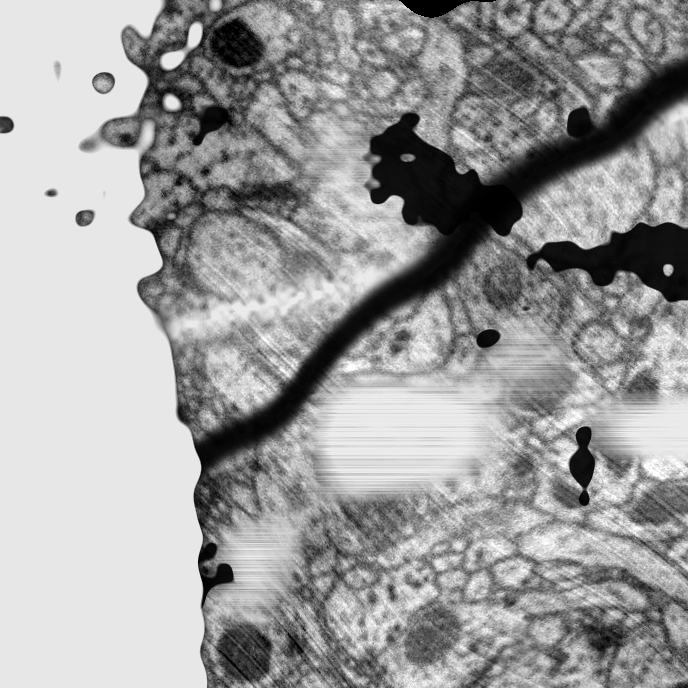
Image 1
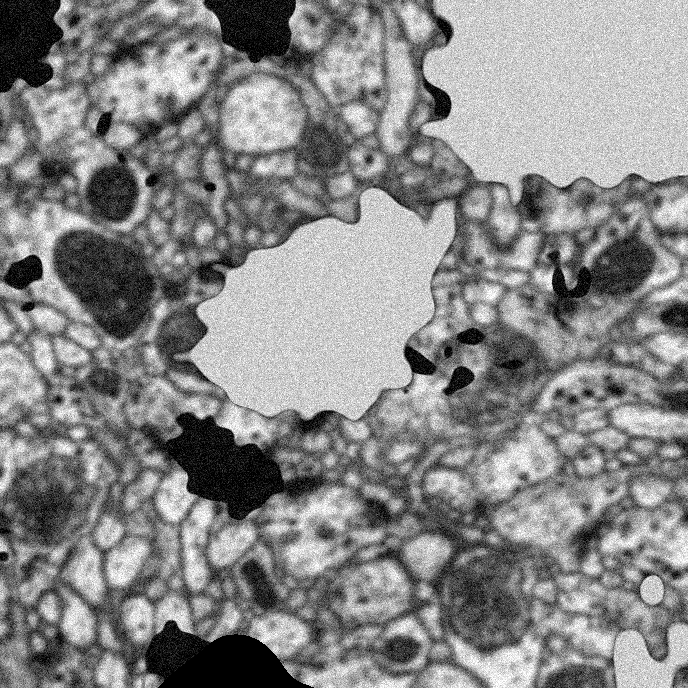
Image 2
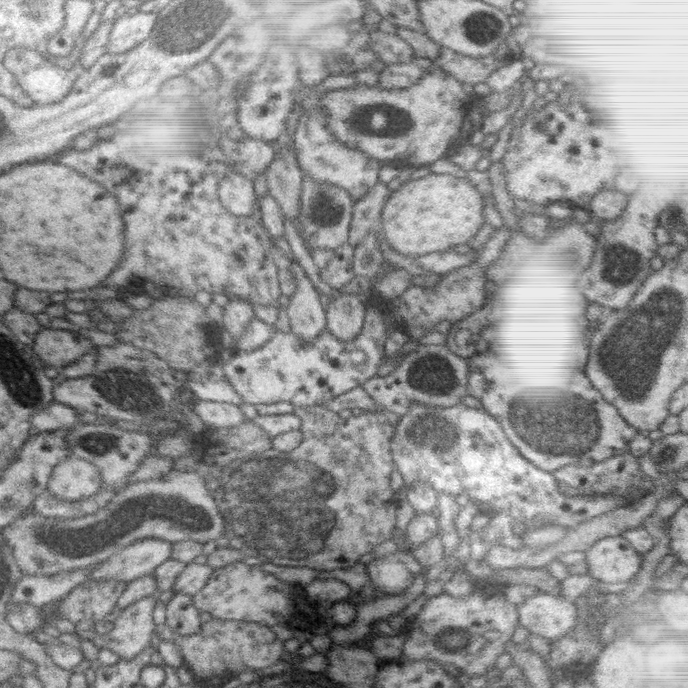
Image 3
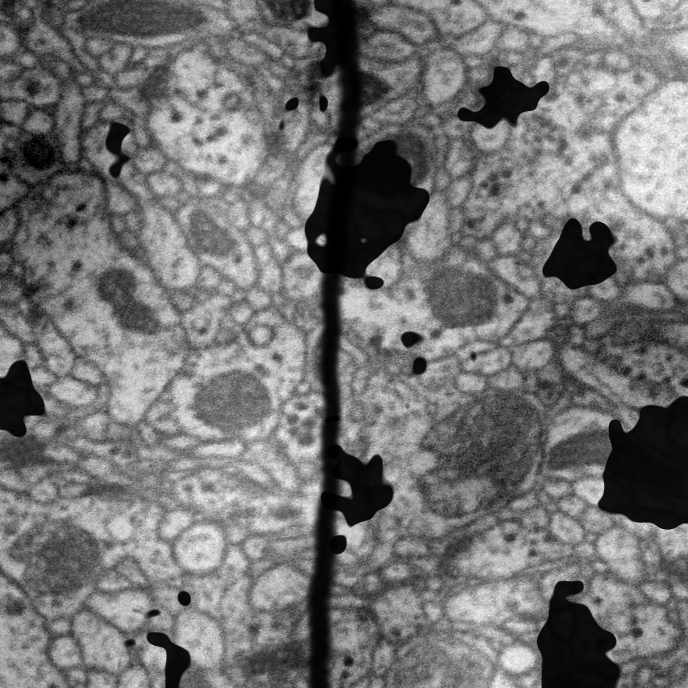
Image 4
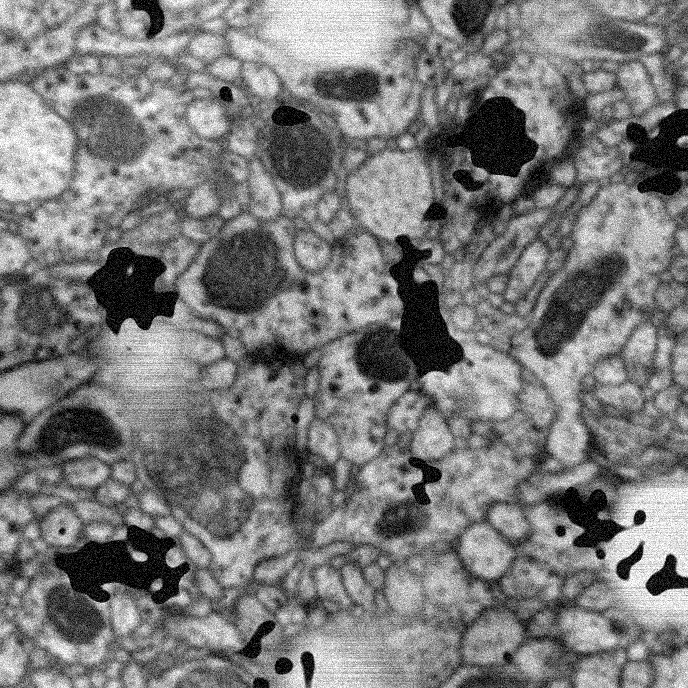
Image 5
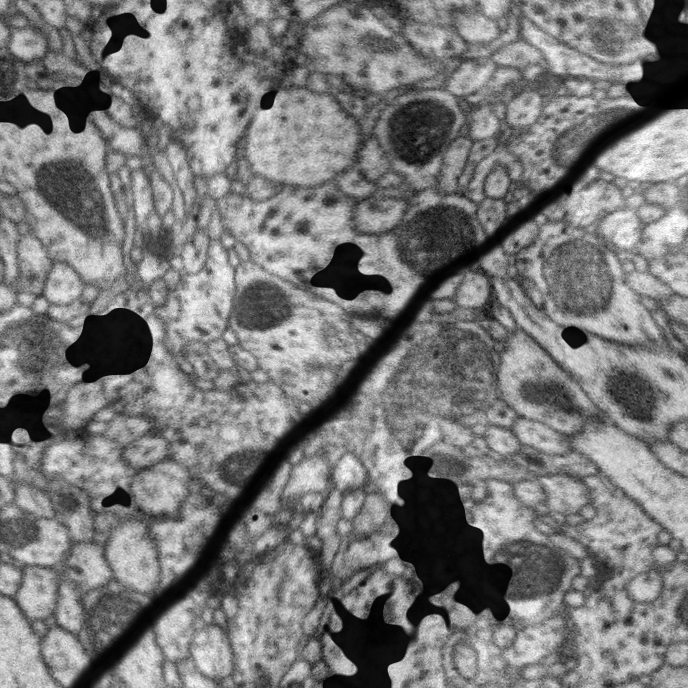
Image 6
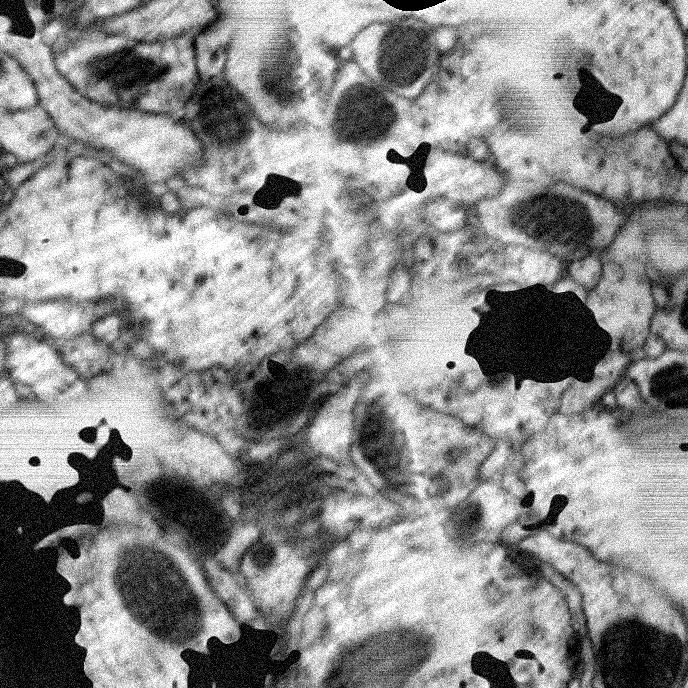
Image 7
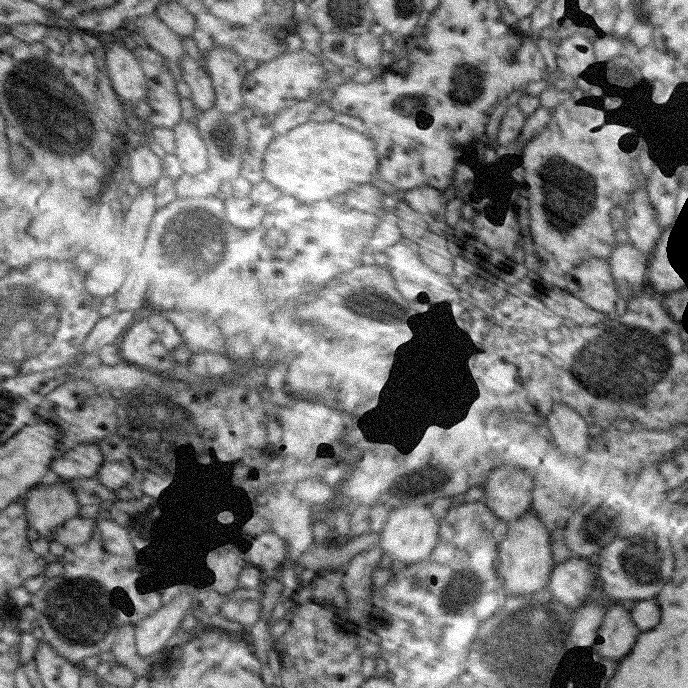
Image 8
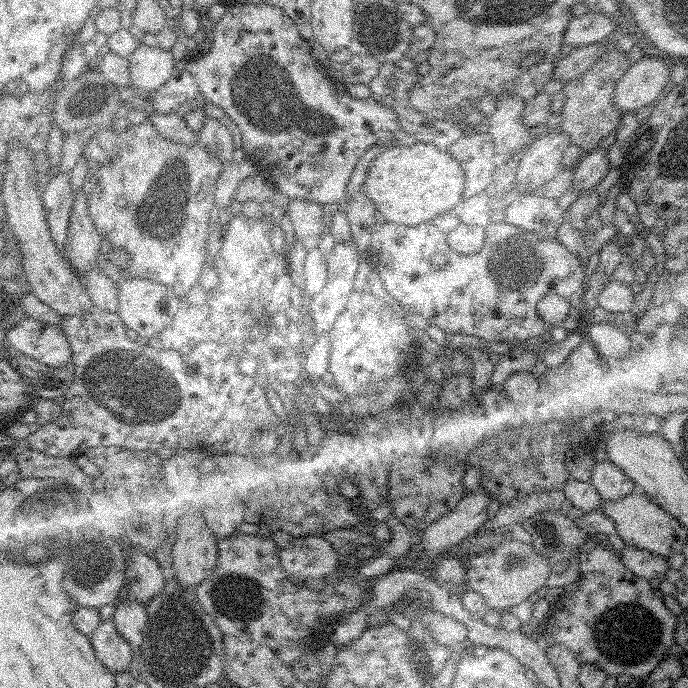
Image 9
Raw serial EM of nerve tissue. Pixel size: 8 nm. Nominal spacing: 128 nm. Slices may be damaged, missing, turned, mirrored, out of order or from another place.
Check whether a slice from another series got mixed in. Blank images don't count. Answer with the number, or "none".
7

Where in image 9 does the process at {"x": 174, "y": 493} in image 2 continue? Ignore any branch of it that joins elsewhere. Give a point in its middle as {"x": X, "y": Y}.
{"x": 222, "y": 514}

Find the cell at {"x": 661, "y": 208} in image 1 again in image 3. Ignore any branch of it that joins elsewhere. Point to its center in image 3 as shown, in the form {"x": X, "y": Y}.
{"x": 25, "y": 324}

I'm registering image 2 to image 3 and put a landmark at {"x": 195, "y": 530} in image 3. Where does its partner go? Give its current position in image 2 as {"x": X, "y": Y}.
{"x": 574, "y": 399}

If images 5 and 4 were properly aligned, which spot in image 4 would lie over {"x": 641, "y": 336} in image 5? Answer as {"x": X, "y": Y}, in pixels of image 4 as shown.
{"x": 46, "y": 325}

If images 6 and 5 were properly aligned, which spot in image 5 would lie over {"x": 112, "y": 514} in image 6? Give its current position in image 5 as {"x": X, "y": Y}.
{"x": 525, "y": 585}

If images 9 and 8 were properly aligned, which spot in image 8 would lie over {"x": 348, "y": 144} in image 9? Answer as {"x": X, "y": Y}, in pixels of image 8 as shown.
{"x": 382, "y": 125}

